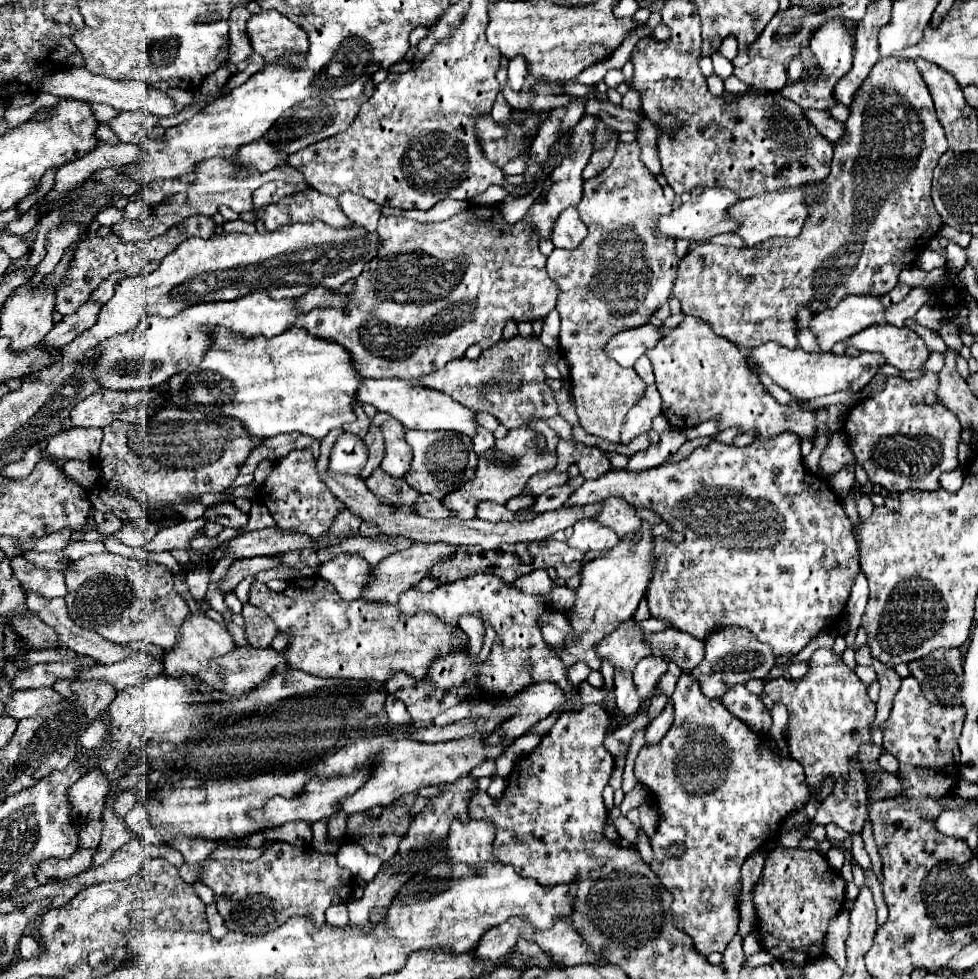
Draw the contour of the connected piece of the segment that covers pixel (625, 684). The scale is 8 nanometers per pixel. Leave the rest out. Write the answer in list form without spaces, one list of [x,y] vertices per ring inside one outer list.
[[[615,672],[615,700],[619,706],[619,712],[625,716],[633,716],[639,712],[639,708],[646,708],[646,703],[639,700],[639,694],[635,692],[633,676],[631,672]]]

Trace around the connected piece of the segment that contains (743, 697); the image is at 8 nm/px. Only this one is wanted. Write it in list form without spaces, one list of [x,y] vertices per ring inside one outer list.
[[[733,686],[721,702],[725,708],[731,710],[733,716],[739,716],[739,720],[755,728],[755,732],[767,734],[771,730],[769,710],[763,706],[759,696],[751,694],[745,686]]]

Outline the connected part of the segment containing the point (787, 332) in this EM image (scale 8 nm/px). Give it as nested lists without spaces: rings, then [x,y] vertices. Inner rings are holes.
[[[893,56],[879,60],[871,68],[867,80],[863,80],[859,92],[853,96],[851,116],[845,122],[845,136],[835,144],[831,174],[823,180],[827,186],[827,196],[811,204],[811,216],[805,222],[803,232],[797,238],[771,238],[763,244],[741,250],[711,242],[693,246],[679,262],[679,272],[673,286],[675,298],[681,302],[681,310],[711,324],[713,332],[733,344],[757,348],[773,340],[781,346],[795,348],[799,344],[795,330],[797,306],[807,306],[811,312],[819,312],[833,308],[851,294],[889,294],[897,286],[899,272],[913,264],[923,250],[927,250],[929,240],[943,226],[931,200],[931,178],[945,150],[947,138],[937,120],[933,98],[919,68],[909,60],[893,60]],[[867,136],[873,138],[875,146],[881,144],[883,156],[879,160],[869,158],[867,152],[863,152]],[[903,140],[917,140],[915,156],[903,156],[901,150],[897,150]]]

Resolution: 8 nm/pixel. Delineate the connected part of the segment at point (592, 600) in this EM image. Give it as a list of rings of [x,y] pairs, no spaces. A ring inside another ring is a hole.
[[[643,522],[641,542],[633,544],[633,538],[625,536],[615,548],[611,548],[609,556],[599,556],[589,564],[585,564],[585,568],[581,570],[581,584],[575,590],[575,602],[571,608],[573,616],[567,618],[573,628],[573,636],[565,640],[565,646],[553,650],[563,660],[565,666],[573,666],[575,662],[583,660],[591,670],[601,668],[601,660],[599,656],[595,656],[595,644],[599,644],[599,640],[603,640],[603,636],[607,636],[623,620],[633,618],[639,600],[643,598],[647,584],[653,578],[651,566],[651,558],[655,558],[653,546],[655,544],[651,542],[651,524]],[[633,546],[637,548],[631,550]]]

